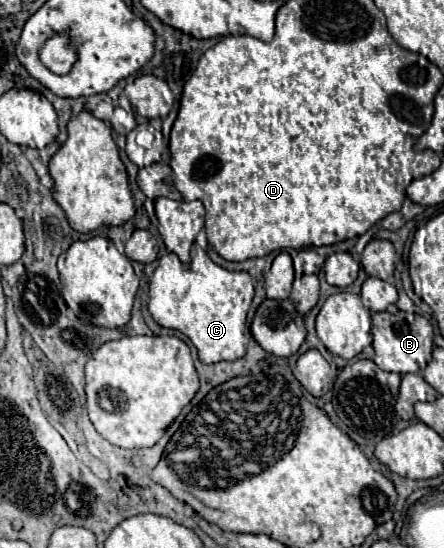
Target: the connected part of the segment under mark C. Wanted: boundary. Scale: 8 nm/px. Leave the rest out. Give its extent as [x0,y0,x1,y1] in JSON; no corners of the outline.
[148,246,254,364]

